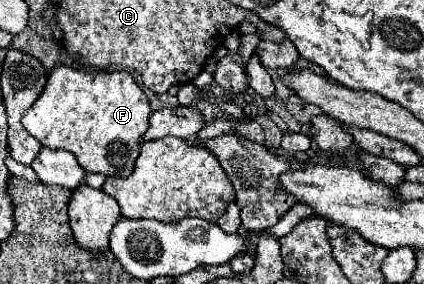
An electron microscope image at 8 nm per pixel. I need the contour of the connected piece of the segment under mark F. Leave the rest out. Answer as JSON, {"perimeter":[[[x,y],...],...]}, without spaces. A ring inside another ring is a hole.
{"perimeter":[[[55,65],[33,107],[23,115],[23,127],[49,149],[71,151],[89,173],[129,177],[139,157],[139,143],[149,129],[151,105],[127,71],[77,71]]]}

